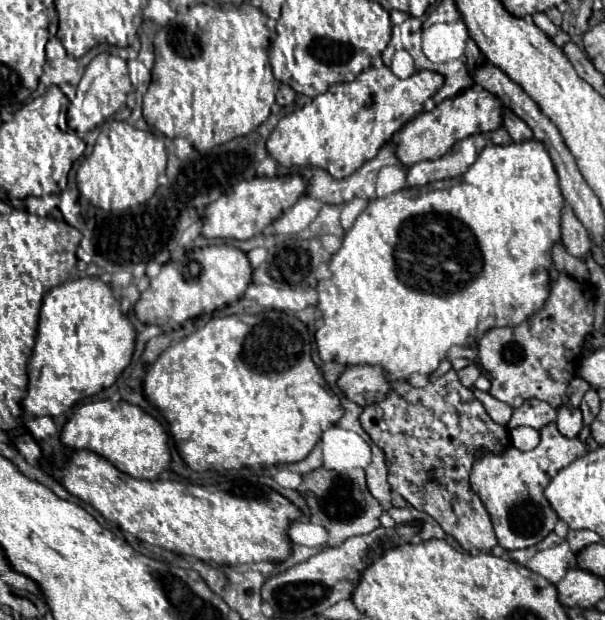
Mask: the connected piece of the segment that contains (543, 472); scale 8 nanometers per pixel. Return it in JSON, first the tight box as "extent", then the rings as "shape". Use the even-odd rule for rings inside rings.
{"extent":[470,422,584,550],"shape":[[[554,422],[540,430],[540,444],[530,452],[516,450],[514,446],[510,446],[502,454],[478,450],[478,458],[472,466],[470,484],[472,490],[480,496],[482,504],[486,506],[490,520],[496,522],[494,532],[502,548],[516,550],[534,546],[554,530],[558,514],[546,500],[544,488],[560,468],[568,466],[572,460],[584,454],[584,442],[580,442],[578,438],[570,440],[562,436]]]}

